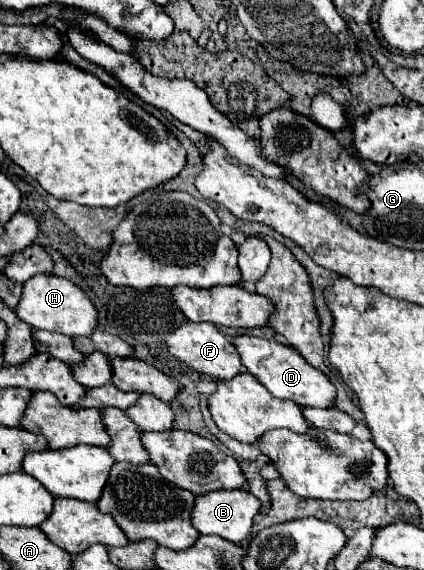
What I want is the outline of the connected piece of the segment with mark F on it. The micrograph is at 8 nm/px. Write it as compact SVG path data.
M185 323L185 325L181 325L179 329L175 329L173 333L167 335L167 347L173 357L177 357L179 361L197 369L199 373L211 375L213 379L225 381L225 379L233 379L235 375L245 371L239 351L233 345L233 341L229 337L225 337L221 333L221 329L213 323Z

